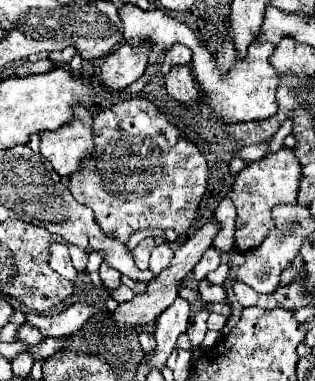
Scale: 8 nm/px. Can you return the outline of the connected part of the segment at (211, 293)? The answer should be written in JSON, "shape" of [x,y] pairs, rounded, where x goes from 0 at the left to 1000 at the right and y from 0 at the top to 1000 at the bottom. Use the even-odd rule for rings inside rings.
{"shape":[[[654,732],[635,738],[629,769],[641,774],[648,790],[692,790],[692,795],[711,795],[711,790],[717,790],[717,764],[711,764],[711,753],[705,753],[705,748],[673,748],[673,743],[660,743]]]}

